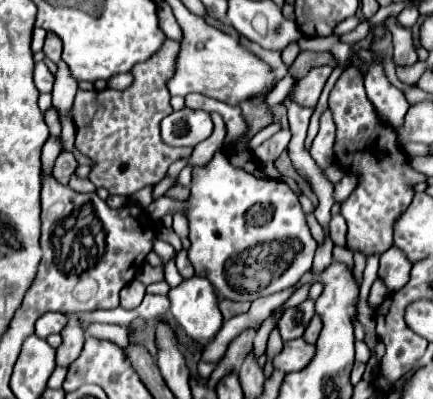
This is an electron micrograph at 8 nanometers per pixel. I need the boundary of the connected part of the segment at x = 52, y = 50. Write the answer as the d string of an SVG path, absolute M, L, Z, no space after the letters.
M47 32L47 40L45 40L45 46L43 46L43 52L47 54L47 58L59 60L61 58L61 50L63 50L61 38L57 38L57 34L53 34L53 32Z

